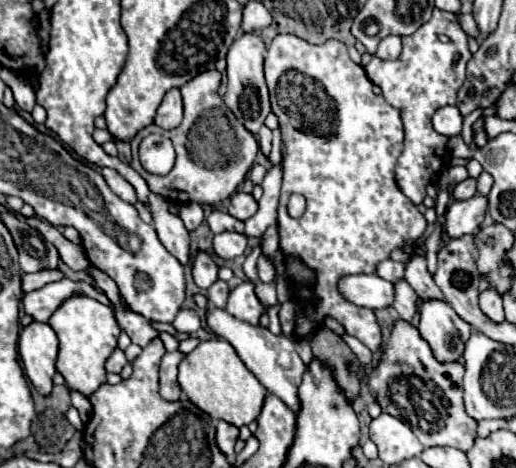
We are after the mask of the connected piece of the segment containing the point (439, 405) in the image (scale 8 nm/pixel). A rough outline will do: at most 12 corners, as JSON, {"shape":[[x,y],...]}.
{"shape":[[396,321],[368,375],[424,447],[470,451],[462,365]]}

